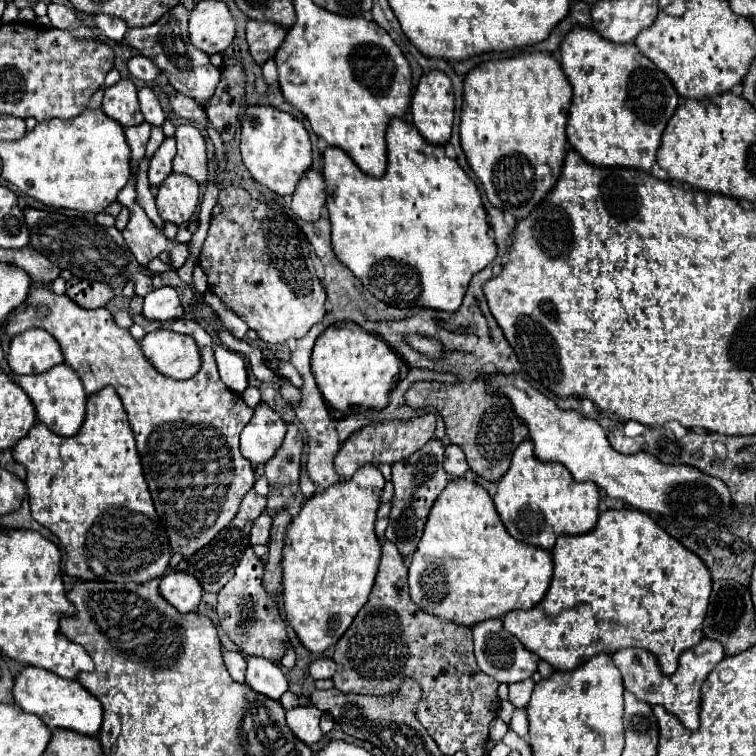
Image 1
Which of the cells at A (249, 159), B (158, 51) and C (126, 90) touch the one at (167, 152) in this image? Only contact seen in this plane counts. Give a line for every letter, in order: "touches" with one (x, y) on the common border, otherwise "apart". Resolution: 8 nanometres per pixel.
A: apart
B: apart
C: apart

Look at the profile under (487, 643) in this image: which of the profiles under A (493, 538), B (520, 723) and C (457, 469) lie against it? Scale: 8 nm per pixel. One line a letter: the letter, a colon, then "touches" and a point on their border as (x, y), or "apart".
A: touches (486, 620)
B: apart
C: apart

